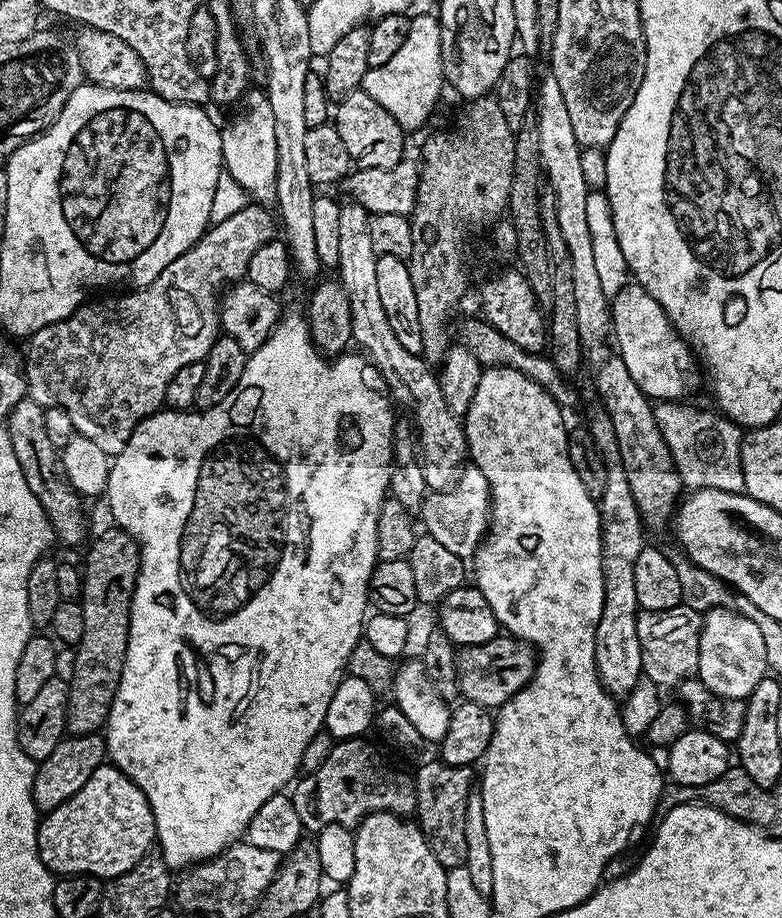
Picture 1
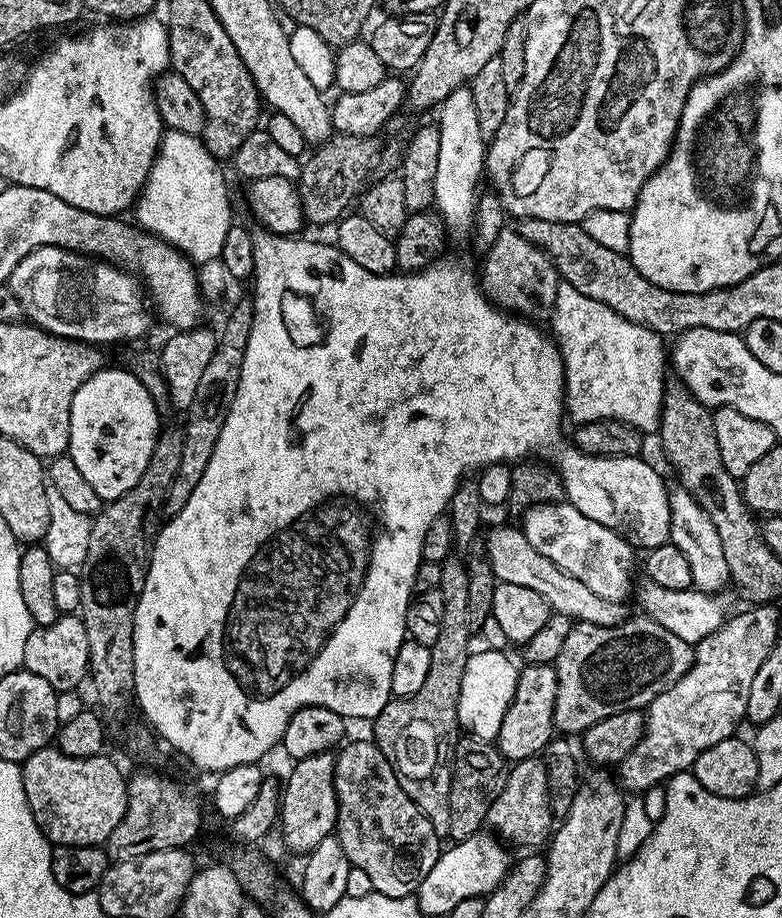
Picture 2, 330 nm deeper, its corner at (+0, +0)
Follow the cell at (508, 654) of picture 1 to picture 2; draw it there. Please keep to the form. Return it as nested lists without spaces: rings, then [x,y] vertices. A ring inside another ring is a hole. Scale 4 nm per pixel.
[[[643,614],[633,615],[618,626],[594,626],[593,624],[573,623],[555,660],[556,677],[558,678],[558,698],[554,698],[555,731],[560,734],[576,732],[582,734],[590,726],[626,710],[644,710],[658,694],[662,694],[682,674],[692,669],[693,645],[682,642],[678,634],[670,634],[666,626],[649,620]]]

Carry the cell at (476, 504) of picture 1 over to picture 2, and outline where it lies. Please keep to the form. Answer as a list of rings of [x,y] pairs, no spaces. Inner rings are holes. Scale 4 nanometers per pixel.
[[[567,502],[539,504],[523,513],[522,520],[526,542],[530,542],[530,546],[534,546],[538,554],[550,558],[554,566],[578,578],[578,582],[583,582],[590,590],[594,590],[594,594],[610,598],[610,602],[624,602],[629,599],[627,596],[630,596],[630,589],[633,587],[634,548],[620,533],[602,526],[602,522],[594,522],[594,518],[586,518],[582,510]]]

